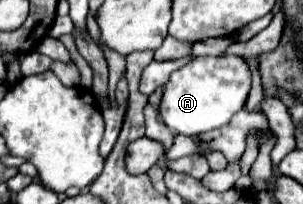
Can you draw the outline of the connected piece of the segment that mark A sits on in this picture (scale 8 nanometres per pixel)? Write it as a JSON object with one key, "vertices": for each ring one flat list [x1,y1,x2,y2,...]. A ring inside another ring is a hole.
{"vertices":[[199,56,175,70,163,88,159,118,173,134,199,136,225,126,235,112,245,106,251,88,251,74,243,58]]}

